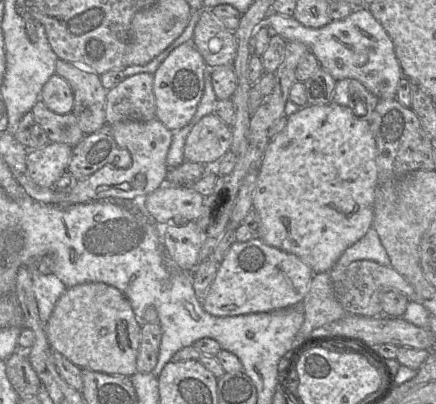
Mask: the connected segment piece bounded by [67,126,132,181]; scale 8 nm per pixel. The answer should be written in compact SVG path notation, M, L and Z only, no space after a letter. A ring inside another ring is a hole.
M109 126L85 135L73 147L67 170L76 181L89 177L107 164L112 164L117 168L128 168L132 164L129 151L117 145Z

